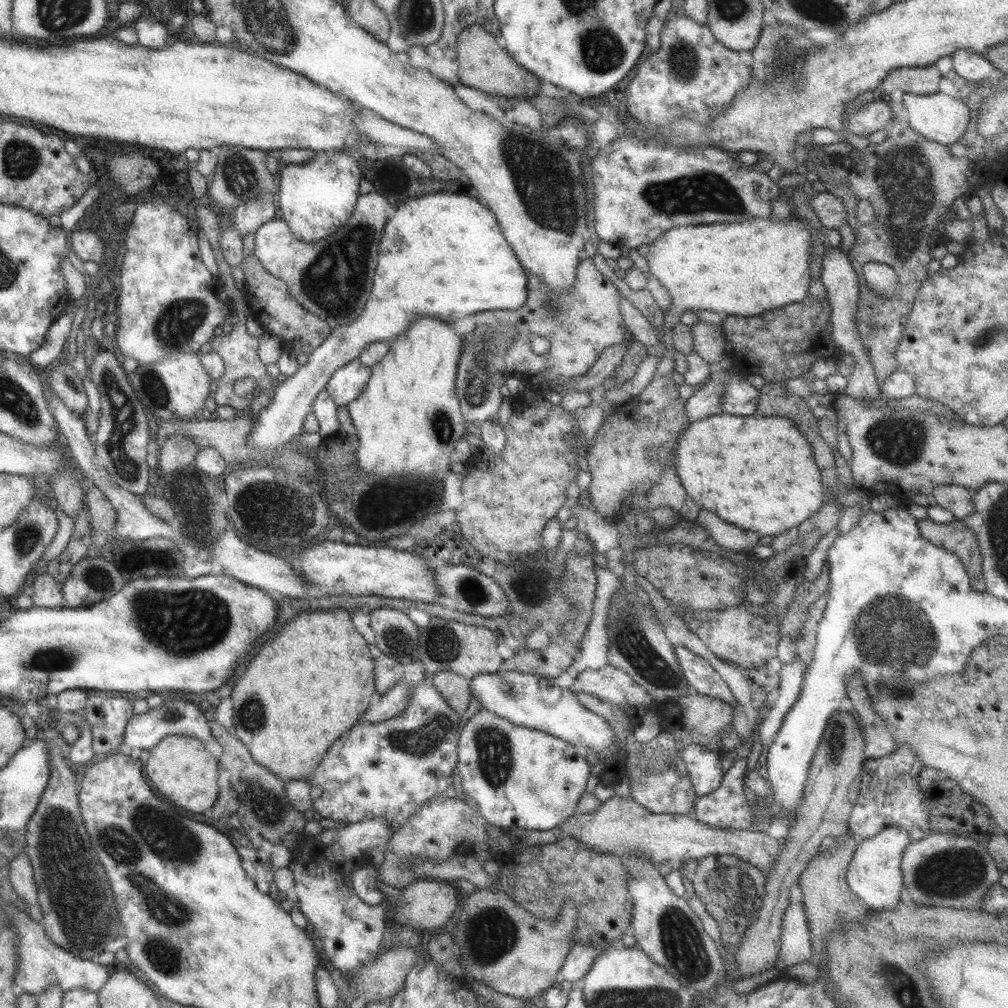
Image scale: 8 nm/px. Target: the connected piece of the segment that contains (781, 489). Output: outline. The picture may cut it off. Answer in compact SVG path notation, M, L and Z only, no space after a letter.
M721 412L694 420L678 436L672 455L675 474L691 500L717 514L723 522L751 530L759 537L774 537L795 528L809 512L817 512L824 504L819 468L813 462L811 446L791 419L783 416L729 416Z

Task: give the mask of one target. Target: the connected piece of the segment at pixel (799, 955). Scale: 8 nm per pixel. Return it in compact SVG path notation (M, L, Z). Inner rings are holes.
M803 902L789 903L782 918L781 937L779 937L779 957L786 968L795 963L809 961L811 941L809 929L804 919Z

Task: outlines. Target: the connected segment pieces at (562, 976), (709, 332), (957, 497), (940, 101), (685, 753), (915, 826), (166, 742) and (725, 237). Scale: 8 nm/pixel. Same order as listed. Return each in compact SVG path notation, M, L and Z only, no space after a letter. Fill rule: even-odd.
M575 944L563 961L562 967L556 976L556 985L562 980L575 982L585 976L585 973L592 967L593 961L600 953L595 946L581 946Z
M705 322L690 325L693 334L693 352L714 367L723 358L725 340L717 326Z
M939 485L933 487L933 503L945 508L955 519L963 519L974 511L972 496L974 491L956 485Z
M939 92L930 95L904 93L901 102L907 110L911 130L917 132L923 139L945 146L961 139L973 115L973 108L968 103Z
M690 744L682 748L680 755L697 797L713 792L719 786L724 769L722 753Z
M895 745L886 755L864 759L861 763L859 794L848 822L849 835L859 841L876 836L882 829L899 828L909 835L911 843L929 836L930 806L925 793L917 787L922 762L909 745Z
M167 735L153 748L148 749L148 752L150 755L145 762L144 770L159 794L163 794L165 798L169 798L171 802L175 802L177 806L189 812L205 812L207 808L211 809L217 799L217 768L220 766L207 745L203 745L199 739L193 737Z
M772 216L770 220L752 218L745 222L721 222L713 224L681 225L665 231L649 246L646 254L648 272L669 292L671 303L664 312L665 326L677 325L685 310L711 310L726 315L755 316L769 309L797 303L808 294L808 258L810 257L809 230L794 217L788 220Z

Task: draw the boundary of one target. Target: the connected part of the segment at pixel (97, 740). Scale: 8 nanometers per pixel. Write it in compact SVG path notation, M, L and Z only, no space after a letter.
M91 692L80 711L92 730L91 748L95 754L117 754L127 721L133 715L131 704L113 694Z

